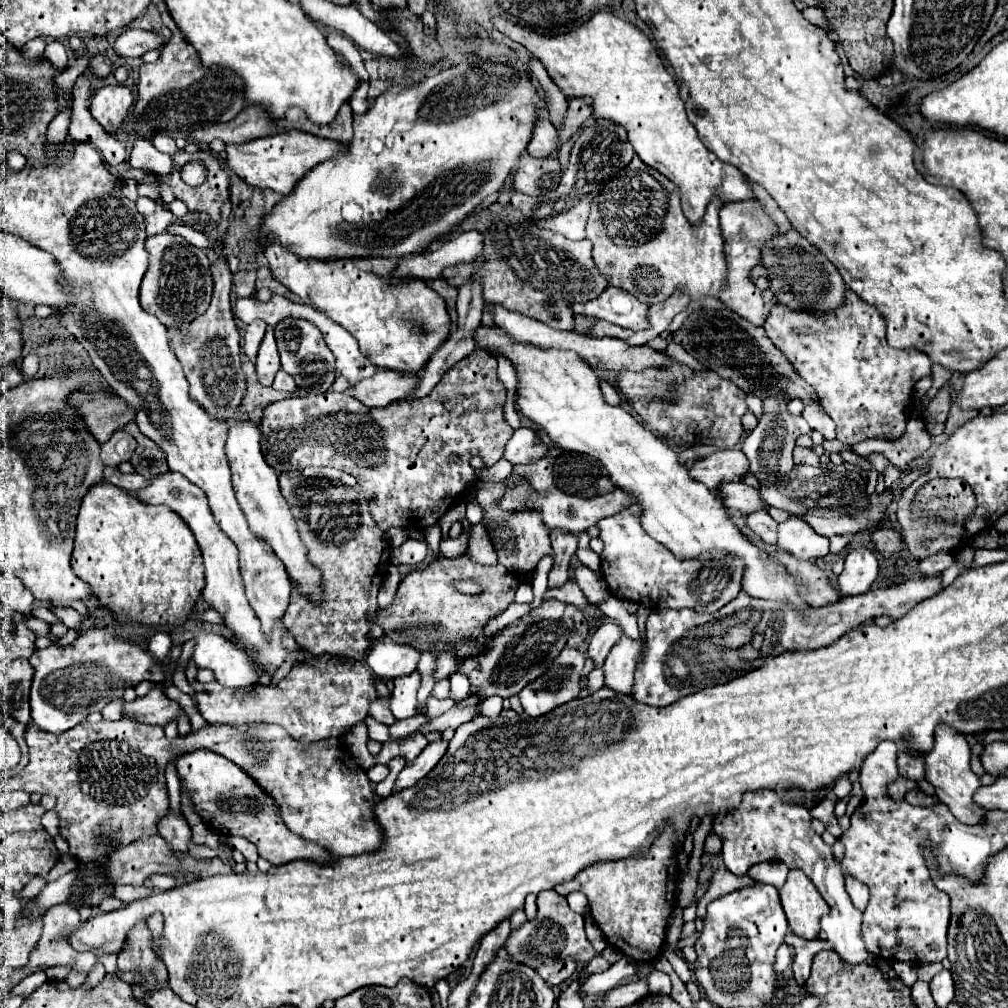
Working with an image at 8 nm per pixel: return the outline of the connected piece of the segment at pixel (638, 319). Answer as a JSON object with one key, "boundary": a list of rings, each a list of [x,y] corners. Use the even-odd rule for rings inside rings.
{"boundary":[[[608,287],[596,299],[590,299],[586,303],[572,303],[570,309],[574,313],[582,313],[594,319],[604,319],[608,323],[632,331],[640,331],[648,327],[648,319],[646,319],[648,305],[618,287]]]}

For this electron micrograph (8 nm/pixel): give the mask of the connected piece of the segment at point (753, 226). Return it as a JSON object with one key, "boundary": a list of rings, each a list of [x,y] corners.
{"boundary":[[[730,203],[720,209],[720,229],[724,237],[724,251],[728,261],[728,289],[720,295],[720,299],[740,317],[752,321],[754,325],[762,325],[762,307],[764,301],[760,297],[762,291],[758,291],[750,279],[748,273],[754,265],[760,263],[760,249],[756,243],[762,243],[778,233],[776,223],[766,215],[764,207],[756,203]]]}

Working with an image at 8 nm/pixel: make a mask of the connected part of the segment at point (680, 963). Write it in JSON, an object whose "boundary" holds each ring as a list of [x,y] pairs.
{"boundary":[[[664,948],[662,955],[668,959],[674,971],[676,971],[684,984],[692,980],[692,971],[689,964],[682,957],[679,957],[676,952],[668,948]]]}

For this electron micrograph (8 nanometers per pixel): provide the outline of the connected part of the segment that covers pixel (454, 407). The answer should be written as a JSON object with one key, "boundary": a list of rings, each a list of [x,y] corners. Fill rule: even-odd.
{"boundary":[[[476,349],[454,367],[450,367],[430,395],[414,401],[398,401],[386,405],[384,409],[366,407],[354,397],[334,391],[328,391],[324,395],[288,397],[276,401],[262,413],[262,421],[258,425],[262,431],[260,445],[268,465],[272,465],[276,473],[316,465],[336,467],[354,475],[366,493],[374,521],[384,531],[388,531],[390,527],[408,527],[412,525],[414,517],[414,527],[428,527],[434,525],[438,517],[458,501],[462,491],[474,485],[476,475],[470,467],[470,457],[482,457],[488,467],[502,457],[504,447],[514,433],[514,429],[504,419],[504,403],[506,387],[496,375],[496,359],[488,351]],[[450,455],[458,455],[458,463],[448,463]]]}

